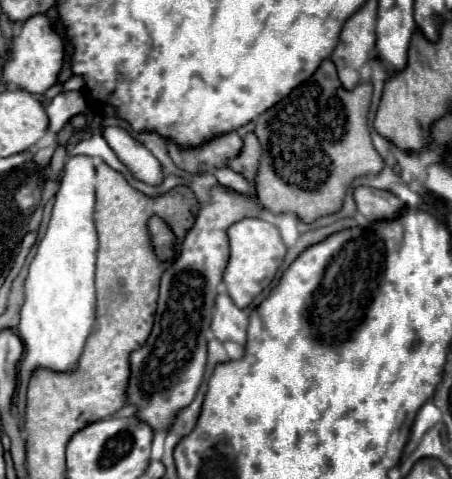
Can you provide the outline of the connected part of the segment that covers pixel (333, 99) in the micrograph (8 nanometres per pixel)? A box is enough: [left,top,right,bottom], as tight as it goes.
[254,59,384,223]

